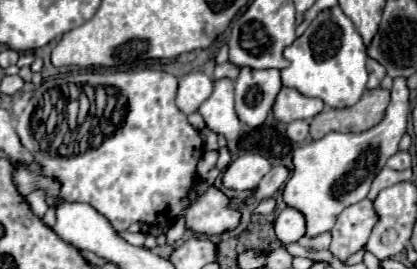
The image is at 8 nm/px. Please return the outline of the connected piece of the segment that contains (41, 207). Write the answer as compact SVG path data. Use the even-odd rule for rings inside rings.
M34 189L32 193L28 193L28 195L26 195L26 201L28 201L30 209L32 209L32 211L34 211L38 217L42 217L42 215L46 213L46 209L48 209L44 189Z

